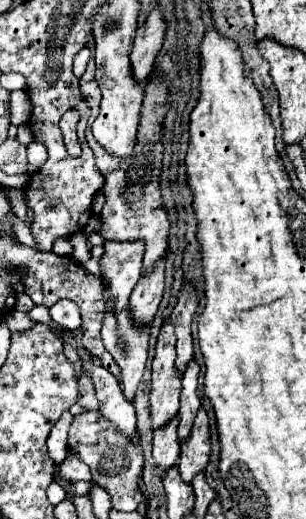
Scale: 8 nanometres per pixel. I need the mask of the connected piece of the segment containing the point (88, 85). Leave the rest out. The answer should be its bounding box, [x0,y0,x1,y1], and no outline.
[81,58,101,122]

